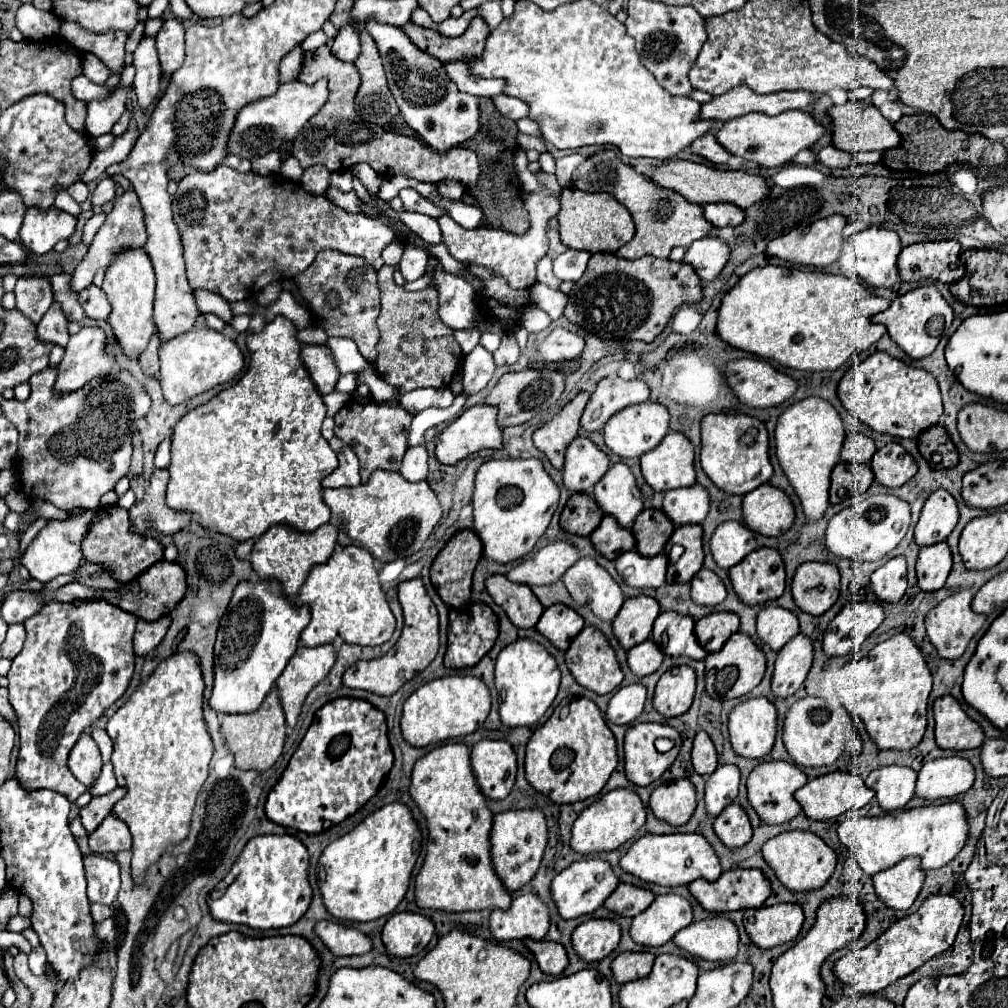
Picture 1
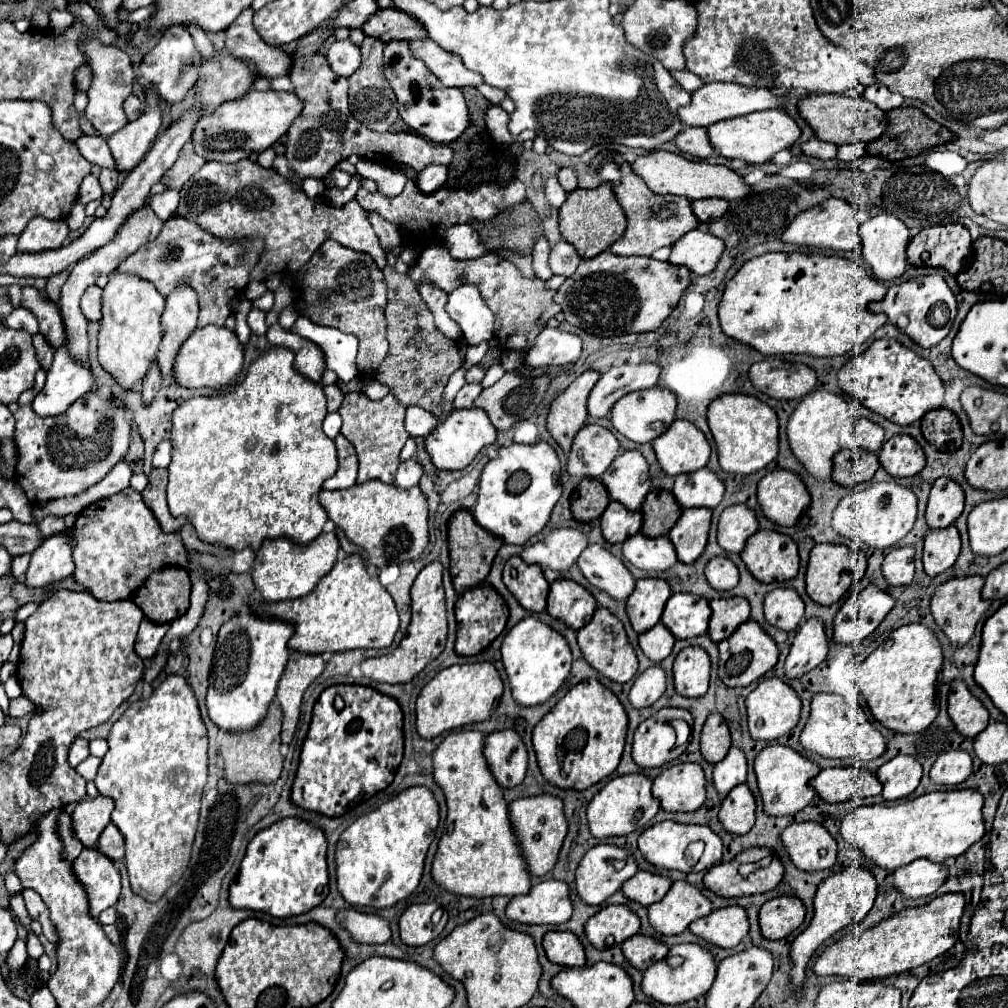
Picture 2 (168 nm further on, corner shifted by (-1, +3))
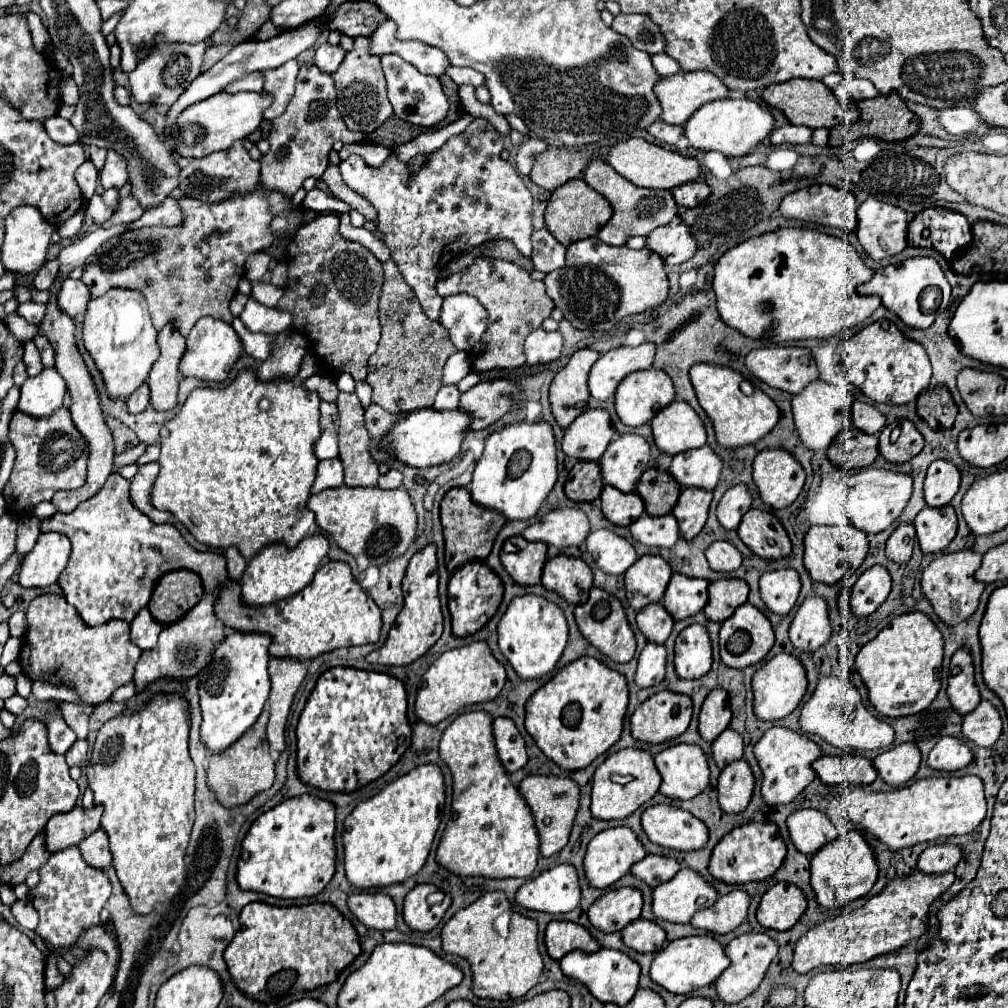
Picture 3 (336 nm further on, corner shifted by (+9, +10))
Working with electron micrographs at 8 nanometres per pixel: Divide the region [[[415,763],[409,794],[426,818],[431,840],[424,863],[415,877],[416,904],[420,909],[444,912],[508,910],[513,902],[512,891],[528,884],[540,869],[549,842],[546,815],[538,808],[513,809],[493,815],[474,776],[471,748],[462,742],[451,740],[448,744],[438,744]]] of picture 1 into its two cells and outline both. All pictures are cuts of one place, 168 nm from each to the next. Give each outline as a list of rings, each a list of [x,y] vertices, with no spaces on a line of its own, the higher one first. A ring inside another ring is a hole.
[[[451,740],[448,744],[443,742],[438,744],[438,746],[428,754],[421,756],[417,762],[415,762],[413,766],[413,772],[411,774],[411,784],[409,787],[409,794],[413,801],[419,807],[419,810],[422,812],[423,816],[426,818],[427,826],[429,830],[429,836],[431,842],[428,844],[428,850],[426,853],[426,858],[422,867],[420,868],[420,872],[418,872],[418,876],[415,877],[415,902],[421,908],[431,908],[436,910],[442,910],[444,912],[465,912],[465,911],[480,911],[480,910],[489,910],[494,911],[495,909],[508,910],[511,906],[512,900],[512,891],[508,890],[506,886],[502,883],[501,878],[498,877],[498,873],[494,868],[492,855],[491,855],[491,831],[494,821],[493,812],[488,807],[486,796],[484,796],[482,789],[480,789],[480,785],[478,785],[478,781],[476,780],[476,776],[474,776],[474,772],[471,764],[471,748],[462,743],[455,742]]]
[[[538,808],[513,809],[494,815],[491,831],[492,861],[498,877],[508,890],[521,889],[538,873],[549,842],[546,823],[546,815]]]

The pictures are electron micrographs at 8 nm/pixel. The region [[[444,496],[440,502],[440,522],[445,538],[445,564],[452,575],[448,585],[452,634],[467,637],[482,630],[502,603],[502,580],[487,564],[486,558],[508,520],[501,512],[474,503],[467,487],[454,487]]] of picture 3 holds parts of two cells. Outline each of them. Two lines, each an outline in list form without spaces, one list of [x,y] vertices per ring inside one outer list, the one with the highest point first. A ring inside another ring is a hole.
[[[454,487],[452,490],[448,490],[444,496],[440,502],[440,522],[445,538],[445,564],[448,572],[452,574],[462,564],[473,560],[486,560],[500,530],[504,528],[504,524],[508,520],[501,512],[474,503],[467,487]]]
[[[473,560],[462,564],[460,568],[451,574],[449,580],[448,608],[452,619],[452,634],[458,637],[467,637],[482,630],[497,612],[503,598],[503,583],[498,574],[490,568],[486,560]]]

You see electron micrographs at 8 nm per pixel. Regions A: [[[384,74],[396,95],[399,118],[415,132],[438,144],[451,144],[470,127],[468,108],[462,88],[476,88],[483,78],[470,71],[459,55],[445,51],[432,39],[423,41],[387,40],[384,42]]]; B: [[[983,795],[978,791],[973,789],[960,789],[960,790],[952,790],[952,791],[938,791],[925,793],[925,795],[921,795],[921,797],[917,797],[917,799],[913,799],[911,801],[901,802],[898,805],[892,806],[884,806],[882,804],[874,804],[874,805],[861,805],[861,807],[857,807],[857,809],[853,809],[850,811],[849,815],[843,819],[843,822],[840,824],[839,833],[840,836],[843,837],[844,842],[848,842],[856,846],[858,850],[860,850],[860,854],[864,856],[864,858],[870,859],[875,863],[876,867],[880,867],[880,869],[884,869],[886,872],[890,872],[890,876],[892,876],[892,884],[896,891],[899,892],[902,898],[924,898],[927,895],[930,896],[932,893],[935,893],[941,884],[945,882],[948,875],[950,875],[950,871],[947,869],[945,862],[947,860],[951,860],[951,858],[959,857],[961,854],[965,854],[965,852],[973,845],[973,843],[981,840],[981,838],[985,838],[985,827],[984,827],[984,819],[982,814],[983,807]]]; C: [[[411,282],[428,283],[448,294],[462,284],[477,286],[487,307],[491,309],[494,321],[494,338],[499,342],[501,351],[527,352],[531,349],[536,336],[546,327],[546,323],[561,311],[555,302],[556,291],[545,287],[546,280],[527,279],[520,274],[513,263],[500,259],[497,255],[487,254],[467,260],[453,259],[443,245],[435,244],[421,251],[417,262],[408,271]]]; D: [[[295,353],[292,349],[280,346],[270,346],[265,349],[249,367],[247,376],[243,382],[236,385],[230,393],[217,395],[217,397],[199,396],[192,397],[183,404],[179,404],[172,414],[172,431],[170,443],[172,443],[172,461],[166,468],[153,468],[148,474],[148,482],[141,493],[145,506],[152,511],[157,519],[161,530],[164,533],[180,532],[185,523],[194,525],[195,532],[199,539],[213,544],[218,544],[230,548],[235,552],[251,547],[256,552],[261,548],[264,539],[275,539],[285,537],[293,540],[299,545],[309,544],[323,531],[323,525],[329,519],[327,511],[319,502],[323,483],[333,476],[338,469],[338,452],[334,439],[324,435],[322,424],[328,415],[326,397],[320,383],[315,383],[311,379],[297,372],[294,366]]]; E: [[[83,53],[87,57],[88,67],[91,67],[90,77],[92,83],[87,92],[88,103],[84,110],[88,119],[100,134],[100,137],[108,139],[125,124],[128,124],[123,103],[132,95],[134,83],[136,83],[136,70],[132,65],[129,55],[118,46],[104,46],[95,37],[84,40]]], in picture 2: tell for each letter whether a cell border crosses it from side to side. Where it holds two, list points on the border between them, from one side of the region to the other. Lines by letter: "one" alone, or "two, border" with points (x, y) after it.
A: two, border (410, 42), (411, 51), (444, 84), (461, 88)
B: two, border (944, 864), (932, 862), (928, 858), (921, 857), (915, 858), (890, 872)
C: one
D: two, border (166, 468), (165, 499), (167, 508), (174, 516), (183, 515), (188, 521)
E: one

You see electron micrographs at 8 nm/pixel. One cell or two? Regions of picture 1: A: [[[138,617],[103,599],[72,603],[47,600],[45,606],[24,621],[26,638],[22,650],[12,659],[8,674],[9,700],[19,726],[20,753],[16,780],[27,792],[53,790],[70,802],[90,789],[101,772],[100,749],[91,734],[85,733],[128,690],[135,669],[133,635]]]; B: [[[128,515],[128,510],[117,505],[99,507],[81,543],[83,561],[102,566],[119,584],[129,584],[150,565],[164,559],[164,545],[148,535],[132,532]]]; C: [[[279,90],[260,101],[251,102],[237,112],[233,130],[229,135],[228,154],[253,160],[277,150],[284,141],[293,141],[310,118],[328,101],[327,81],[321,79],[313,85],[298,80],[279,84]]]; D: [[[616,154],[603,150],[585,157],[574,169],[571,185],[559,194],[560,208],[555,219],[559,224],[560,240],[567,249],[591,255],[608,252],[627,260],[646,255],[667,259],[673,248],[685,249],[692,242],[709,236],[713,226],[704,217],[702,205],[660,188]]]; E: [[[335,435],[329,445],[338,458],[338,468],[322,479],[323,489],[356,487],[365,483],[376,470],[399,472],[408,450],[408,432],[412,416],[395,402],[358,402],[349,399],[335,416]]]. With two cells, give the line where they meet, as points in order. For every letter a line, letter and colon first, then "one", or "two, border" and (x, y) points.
A: two, border (84, 733), (75, 741), (71, 748), (66, 765), (69, 771), (88, 789)
B: one
C: one
D: two, border (570, 185), (584, 191), (608, 191), (631, 216), (635, 228), (633, 236), (613, 253)
E: two, border (334, 435), (339, 437), (355, 453), (358, 459), (358, 473), (361, 482)

